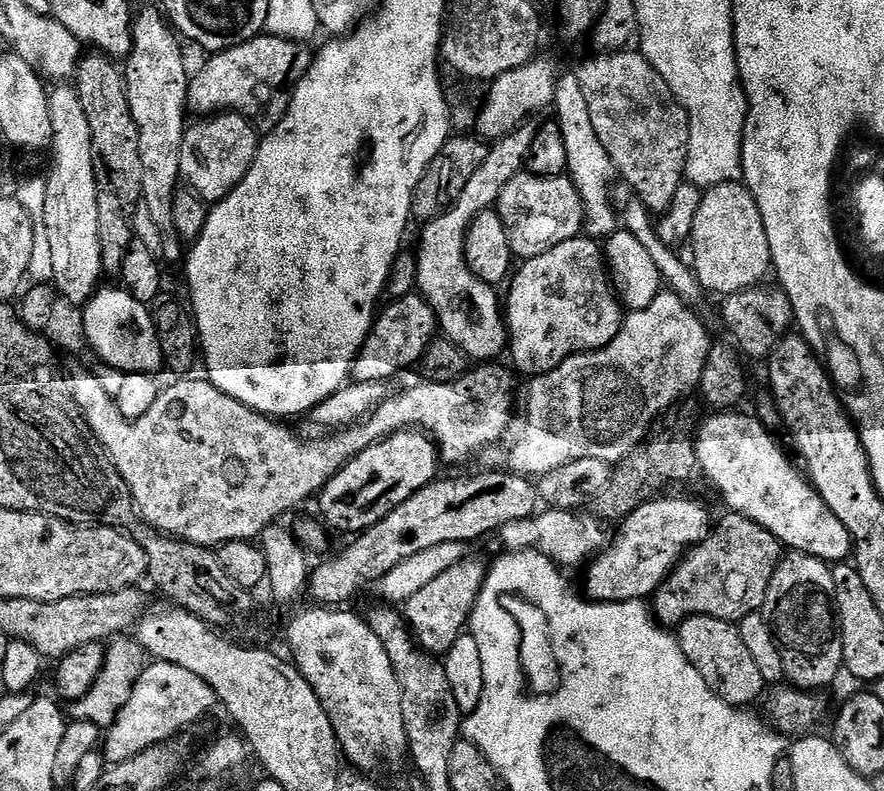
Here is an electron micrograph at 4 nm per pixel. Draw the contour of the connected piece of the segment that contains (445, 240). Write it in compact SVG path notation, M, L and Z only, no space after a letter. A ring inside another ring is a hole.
M525 122L519 124L510 135L495 141L489 147L486 162L482 162L482 166L474 170L470 182L466 182L466 190L462 190L455 204L438 218L423 225L424 233L420 236L416 258L416 287L419 295L436 311L439 331L472 362L492 360L503 352L505 355L509 347L508 325L502 311L501 297L500 300L496 297L497 289L482 282L470 270L464 256L464 237L468 235L468 227L472 225L474 218L489 211L499 201L502 190L506 190L508 183L521 175L537 131L537 125Z

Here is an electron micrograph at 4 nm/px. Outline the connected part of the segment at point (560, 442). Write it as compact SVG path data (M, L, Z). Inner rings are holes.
M661 290L646 310L628 312L623 317L620 333L604 348L572 356L563 360L553 372L527 381L524 417L514 424L516 445L504 456L507 471L539 478L578 458L598 458L598 462L619 464L644 443L653 425L687 388L695 389L699 385L709 355L708 332L700 325L699 318L674 292Z

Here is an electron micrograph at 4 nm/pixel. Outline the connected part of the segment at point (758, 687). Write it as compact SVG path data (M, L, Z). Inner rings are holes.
M692 616L678 626L680 648L686 658L702 674L706 686L718 698L733 706L750 706L760 695L765 695L766 683L749 650L742 642L739 627L735 623L709 616Z

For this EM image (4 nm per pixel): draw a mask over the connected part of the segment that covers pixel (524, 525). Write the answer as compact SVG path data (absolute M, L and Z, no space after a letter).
M544 510L525 520L510 522L500 529L498 539L508 547L505 549L509 553L535 550L564 570L576 568L579 564L584 566L603 552L610 540L610 532L607 532L594 517L584 515L588 514L581 514L579 511Z

